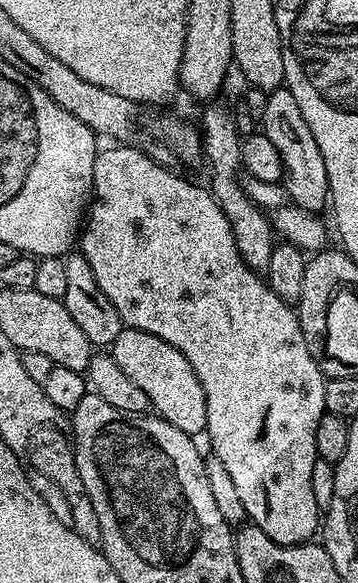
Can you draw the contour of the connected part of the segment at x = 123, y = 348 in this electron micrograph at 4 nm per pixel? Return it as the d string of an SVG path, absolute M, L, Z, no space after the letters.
M123 328L113 342L111 353L115 364L146 394L150 407L160 418L175 424L179 432L194 436L206 433L207 396L203 396L203 384L199 384L199 376L195 376L183 352L171 348L167 340L151 336L151 332Z

